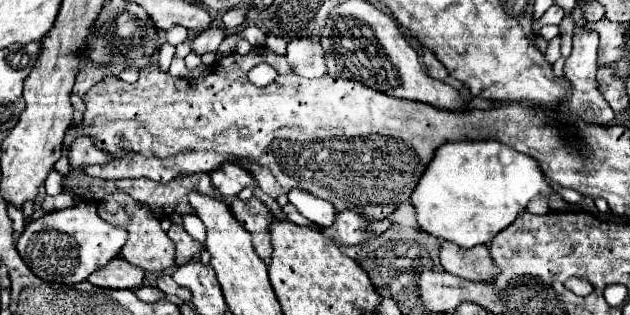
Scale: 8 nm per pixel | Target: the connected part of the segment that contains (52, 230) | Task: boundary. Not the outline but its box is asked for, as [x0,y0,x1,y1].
[17,203,127,285]

